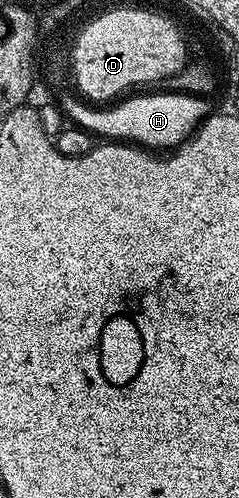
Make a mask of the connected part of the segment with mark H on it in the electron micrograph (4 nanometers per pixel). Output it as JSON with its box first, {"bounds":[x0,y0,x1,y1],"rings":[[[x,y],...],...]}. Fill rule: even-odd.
{"bounds":[66,92,209,148],"rings":[[[147,92],[136,93],[139,94],[136,98],[124,97],[114,104],[104,105],[102,108],[95,104],[88,104],[77,97],[74,102],[71,102],[71,113],[66,117],[74,125],[90,130],[92,135],[98,136],[100,139],[118,140],[120,143],[134,144],[140,148],[159,148],[155,146],[174,148],[186,142],[195,133],[199,123],[208,117],[209,109],[207,110],[208,99],[206,97],[170,92],[143,93]]]}

